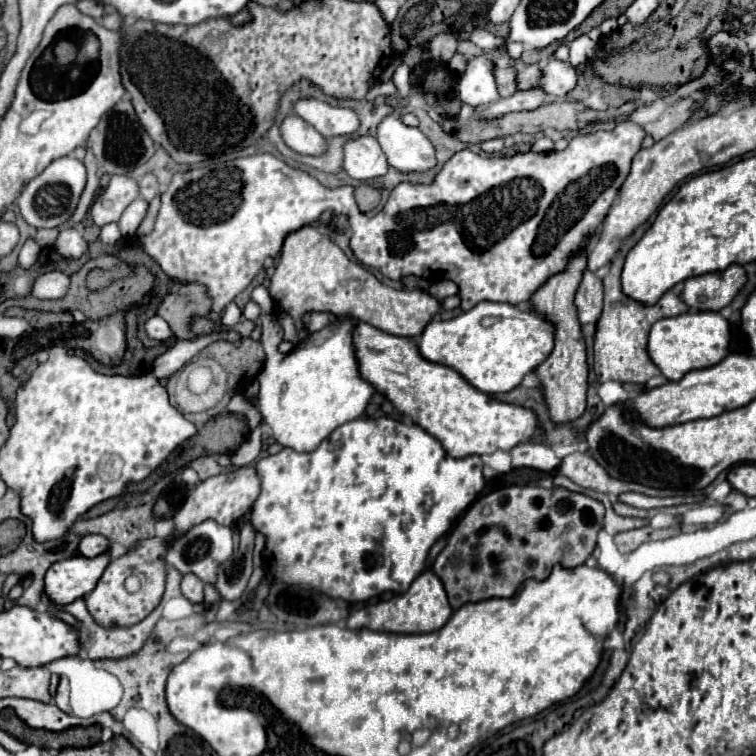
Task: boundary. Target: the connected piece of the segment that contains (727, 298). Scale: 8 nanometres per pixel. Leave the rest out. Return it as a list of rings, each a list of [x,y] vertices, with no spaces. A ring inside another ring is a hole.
[[[731,264],[723,272],[711,272],[687,278],[683,282],[683,302],[699,312],[717,312],[731,304],[737,292],[745,286],[747,274],[739,264]]]

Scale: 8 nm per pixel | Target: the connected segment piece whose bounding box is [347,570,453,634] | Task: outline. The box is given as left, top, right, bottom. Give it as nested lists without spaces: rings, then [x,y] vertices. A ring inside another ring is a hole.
[[[425,570],[421,576],[417,576],[411,584],[411,588],[403,594],[393,596],[391,600],[379,601],[369,604],[355,612],[351,612],[347,618],[347,627],[352,630],[368,628],[379,632],[395,632],[395,634],[419,634],[419,632],[433,632],[445,626],[445,622],[451,618],[451,606],[447,602],[447,594],[443,590],[441,580],[431,572]]]

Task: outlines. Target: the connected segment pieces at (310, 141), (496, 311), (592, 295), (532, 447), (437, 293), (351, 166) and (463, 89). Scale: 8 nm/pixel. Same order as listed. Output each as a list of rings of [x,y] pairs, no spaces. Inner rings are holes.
[[[287,116],[281,126],[281,136],[285,144],[297,154],[305,156],[321,156],[327,150],[327,140],[303,118]]]
[[[479,302],[451,320],[431,320],[421,336],[419,354],[429,362],[457,370],[485,394],[501,394],[517,388],[527,374],[545,362],[553,350],[553,336],[555,326],[533,308]]]
[[[585,270],[581,284],[575,292],[575,308],[581,324],[597,322],[603,306],[603,282],[593,272]]]
[[[523,442],[515,446],[511,450],[511,460],[513,468],[535,468],[541,472],[553,472],[561,464],[553,448],[543,442]]]
[[[441,280],[441,282],[433,282],[427,292],[429,292],[431,296],[435,296],[437,300],[443,300],[443,298],[447,298],[447,296],[457,294],[457,286],[455,286],[453,282],[449,282],[449,280]]]
[[[361,136],[345,144],[343,168],[351,178],[367,182],[385,176],[389,164],[379,142],[373,136]]]
[[[489,50],[485,56],[469,60],[469,66],[459,82],[461,102],[469,106],[491,104],[515,92],[513,58],[503,50]],[[499,68],[499,84],[497,84]]]

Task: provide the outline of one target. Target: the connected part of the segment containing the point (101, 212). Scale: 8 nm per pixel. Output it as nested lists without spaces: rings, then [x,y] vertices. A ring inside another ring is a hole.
[[[111,176],[105,192],[95,200],[89,214],[97,226],[119,222],[123,210],[139,196],[137,180],[127,176]]]

